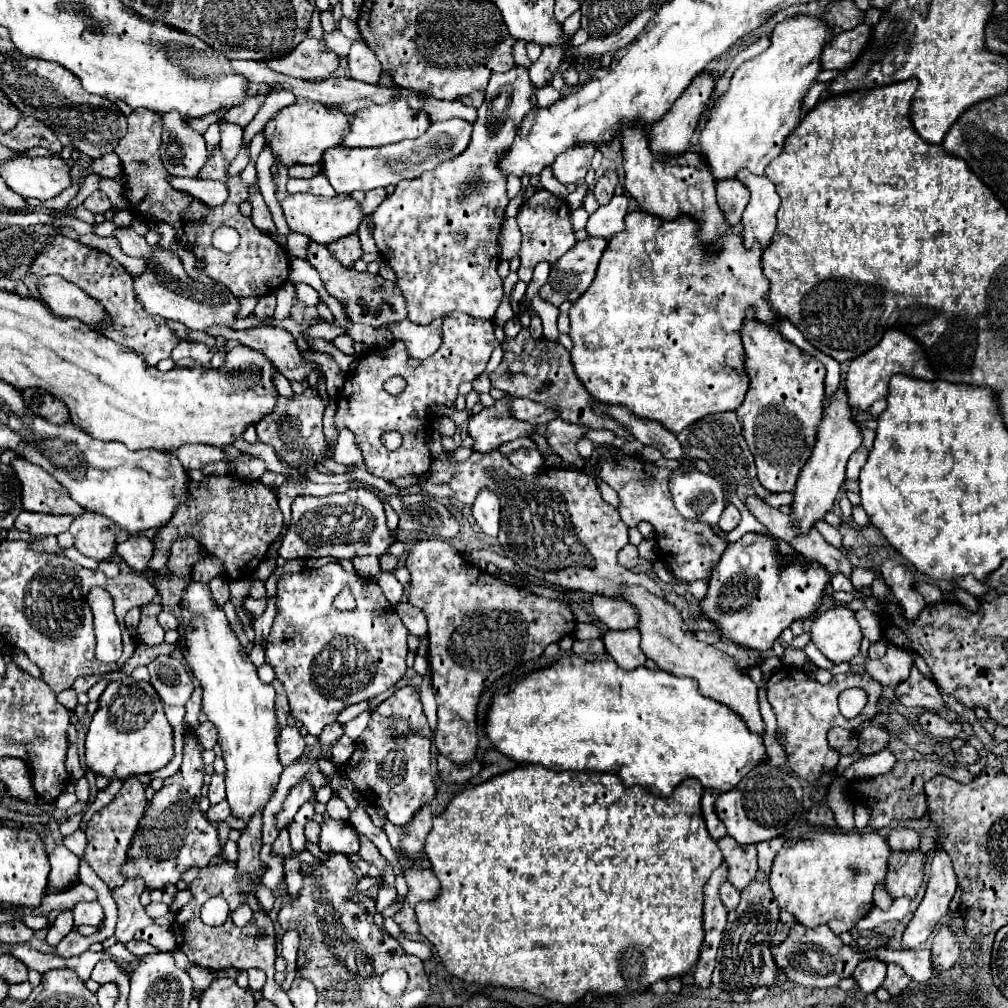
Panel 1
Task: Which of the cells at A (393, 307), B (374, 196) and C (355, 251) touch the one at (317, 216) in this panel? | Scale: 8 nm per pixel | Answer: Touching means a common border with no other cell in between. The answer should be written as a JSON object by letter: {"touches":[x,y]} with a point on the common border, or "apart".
{"A":{"touches":[319,242]},"B":{"touches":[359,204]},"C":{"touches":[342,237]}}

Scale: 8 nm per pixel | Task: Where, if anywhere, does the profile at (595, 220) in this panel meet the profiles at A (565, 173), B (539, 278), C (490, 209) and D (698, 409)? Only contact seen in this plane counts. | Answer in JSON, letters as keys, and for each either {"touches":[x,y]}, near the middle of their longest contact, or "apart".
{"A":"apart","B":"apart","C":"apart","D":{"touches":[620,230]}}

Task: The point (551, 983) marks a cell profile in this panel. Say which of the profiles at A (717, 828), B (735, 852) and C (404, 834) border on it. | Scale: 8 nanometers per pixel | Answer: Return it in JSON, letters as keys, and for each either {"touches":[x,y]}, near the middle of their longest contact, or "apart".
{"A":{"touches":[703,817]},"B":{"touches":[719,850]},"C":{"touches":[428,834]}}

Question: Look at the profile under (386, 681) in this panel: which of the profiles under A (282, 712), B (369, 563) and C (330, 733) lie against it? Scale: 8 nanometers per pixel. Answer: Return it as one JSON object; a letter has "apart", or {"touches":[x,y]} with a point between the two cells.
{"A":{"touches":[285,692]},"B":{"touches":[364,576]},"C":{"touches":[325,725]}}

